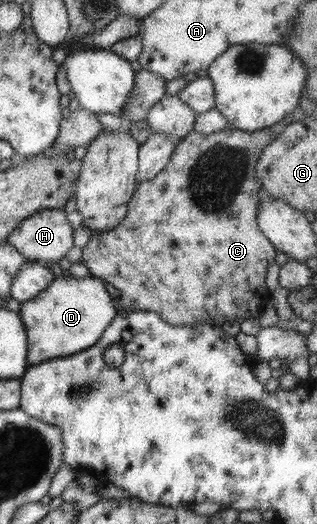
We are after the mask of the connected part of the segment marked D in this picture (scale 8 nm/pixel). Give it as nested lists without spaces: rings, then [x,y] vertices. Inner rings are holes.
[[[67,274],[56,277],[38,296],[21,303],[18,314],[24,323],[27,334],[27,363],[29,366],[40,364],[45,360],[56,359],[82,352],[94,346],[112,319],[118,314],[115,299],[104,286],[104,280],[93,275],[83,279]]]

